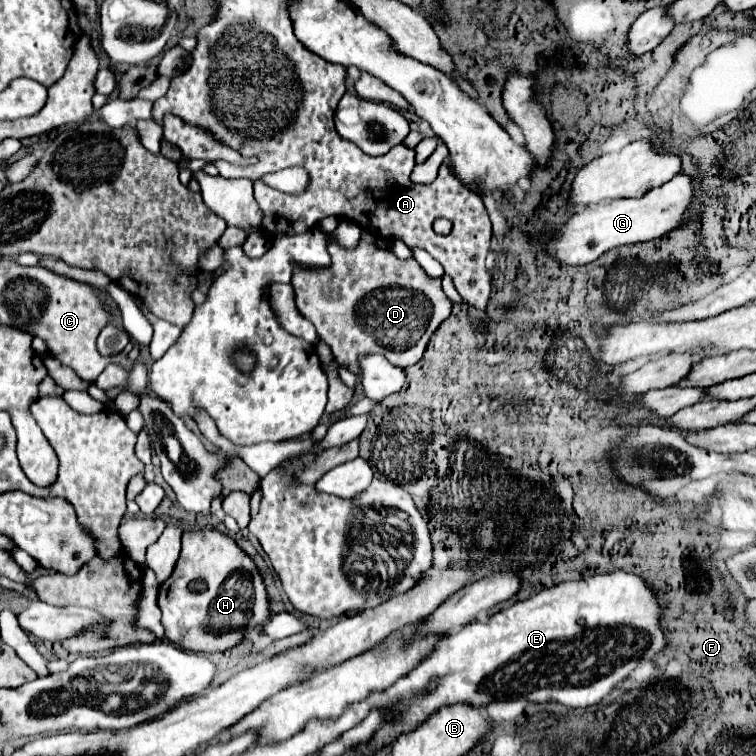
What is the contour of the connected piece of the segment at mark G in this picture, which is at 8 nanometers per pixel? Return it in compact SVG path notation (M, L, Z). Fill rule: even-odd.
M680 172L666 184L648 190L640 198L620 198L620 200L586 206L584 210L578 208L572 214L572 218L560 230L556 230L554 238L546 246L546 252L570 266L588 264L594 262L600 254L618 248L622 244L654 240L676 228L682 228L686 224L686 212L694 200L692 182L694 180L690 174Z

